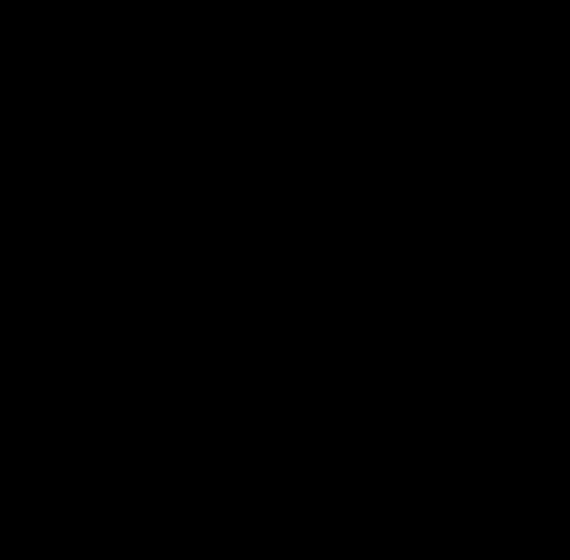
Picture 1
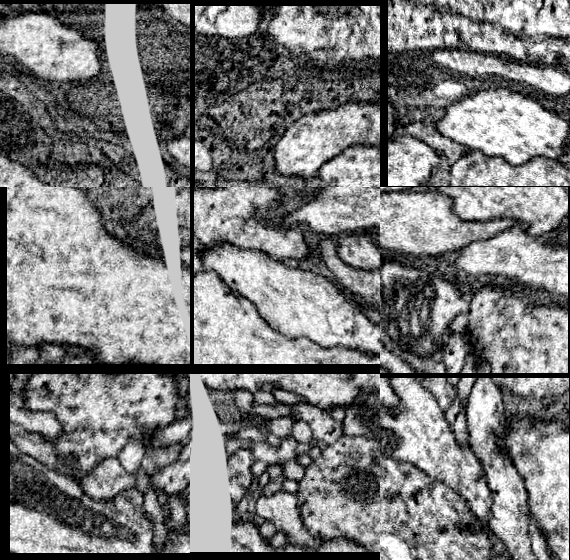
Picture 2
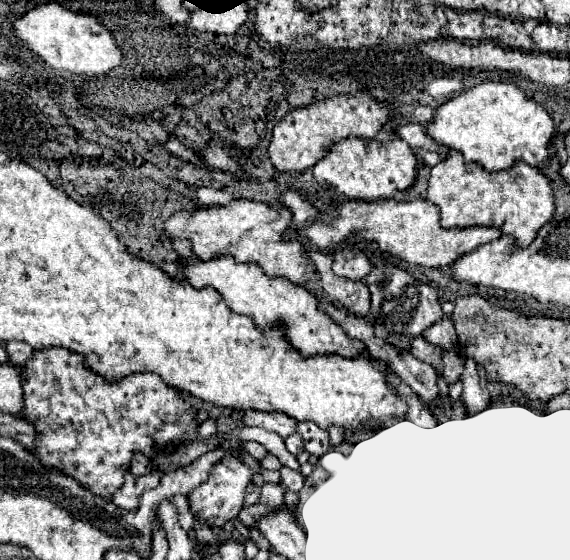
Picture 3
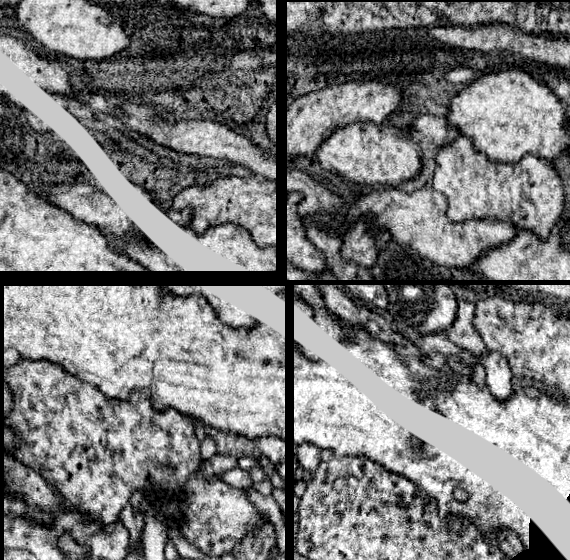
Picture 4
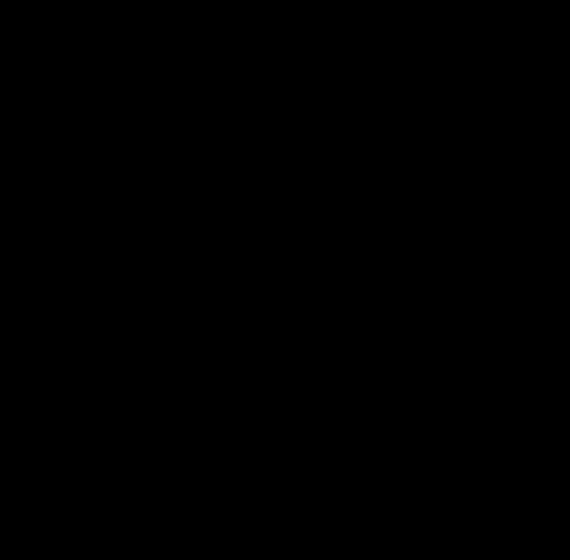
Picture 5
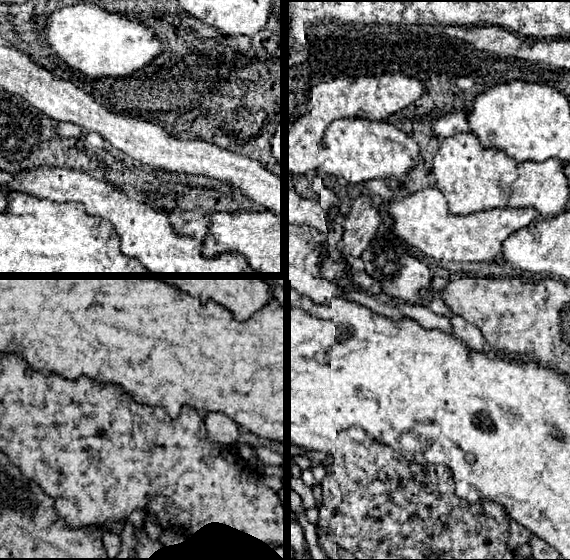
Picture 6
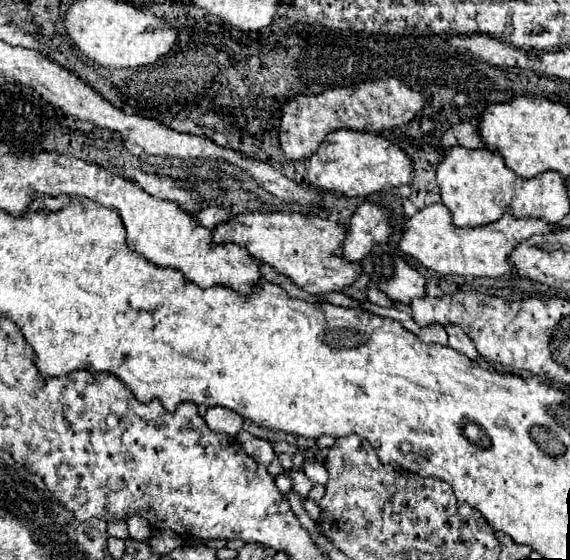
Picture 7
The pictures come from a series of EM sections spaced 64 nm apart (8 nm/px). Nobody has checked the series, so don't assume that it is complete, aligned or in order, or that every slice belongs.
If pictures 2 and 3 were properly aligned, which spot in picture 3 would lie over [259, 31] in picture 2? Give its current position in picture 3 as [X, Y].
[234, 28]

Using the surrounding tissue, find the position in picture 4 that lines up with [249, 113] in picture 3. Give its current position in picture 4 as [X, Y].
[245, 94]

